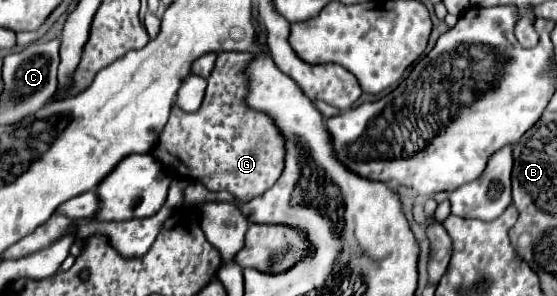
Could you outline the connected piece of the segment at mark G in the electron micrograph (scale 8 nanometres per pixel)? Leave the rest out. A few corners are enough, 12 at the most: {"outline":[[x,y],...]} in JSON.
{"outline":[[219,53],[197,113],[171,109],[151,155],[241,201],[285,167],[245,103],[253,55]]}

